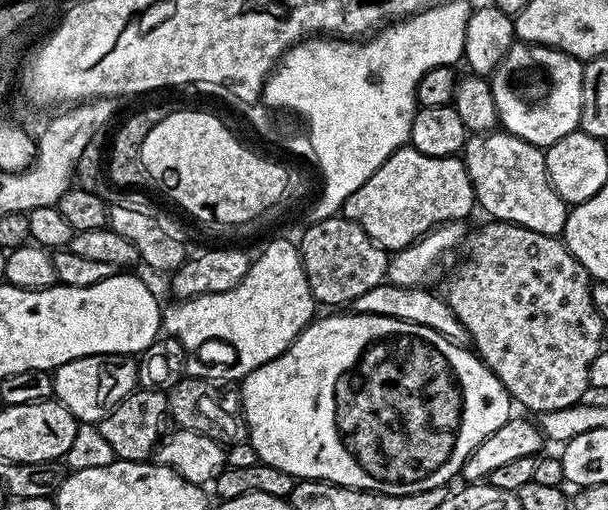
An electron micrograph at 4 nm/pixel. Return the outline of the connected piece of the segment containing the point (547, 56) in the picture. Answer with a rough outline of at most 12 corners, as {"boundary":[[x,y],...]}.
{"boundary":[[514,41],[497,122],[547,149],[581,126],[582,60]]}

